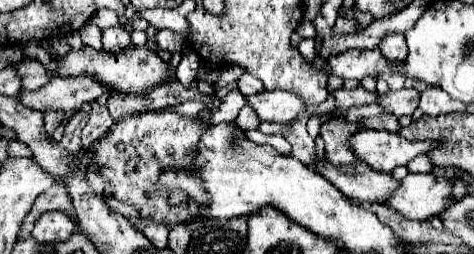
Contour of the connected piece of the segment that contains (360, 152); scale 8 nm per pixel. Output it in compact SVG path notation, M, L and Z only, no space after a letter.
M371 129L357 131L349 143L359 161L385 173L399 165L407 165L413 157L425 155L427 149L431 149L431 141L407 141L397 133Z

